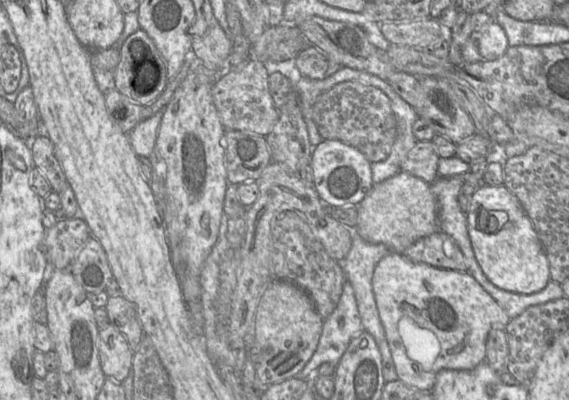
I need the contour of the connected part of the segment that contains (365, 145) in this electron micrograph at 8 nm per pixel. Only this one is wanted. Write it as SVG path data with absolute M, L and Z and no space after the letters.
M356 81L338 83L319 95L312 107L312 118L324 140L339 140L348 144L358 149L370 163L385 160L396 140L397 120L388 97L378 88Z

